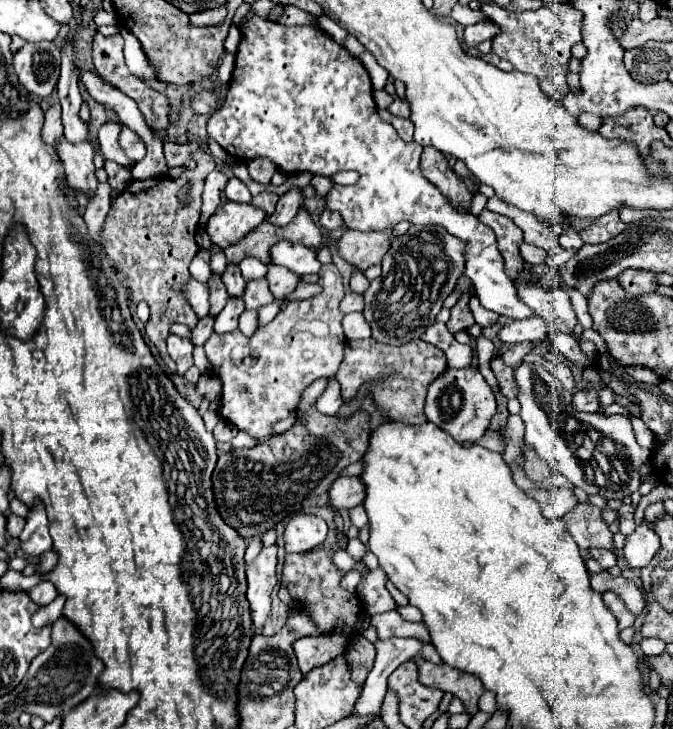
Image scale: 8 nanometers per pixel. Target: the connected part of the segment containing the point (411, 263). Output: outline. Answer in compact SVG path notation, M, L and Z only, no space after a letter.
M416 225L410 227L408 233L394 239L388 255L382 261L382 275L370 281L370 287L364 291L364 319L372 329L372 339L386 345L404 345L416 341L424 335L424 331L436 321L446 297L452 293L458 277L466 271L466 247L462 239L454 237L440 225Z

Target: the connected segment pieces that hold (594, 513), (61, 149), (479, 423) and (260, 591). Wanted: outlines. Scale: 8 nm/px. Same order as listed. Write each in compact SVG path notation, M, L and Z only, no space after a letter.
M580 503L564 515L568 531L580 549L614 549L614 535L602 517L602 511L590 503Z
M62 139L58 143L58 155L64 163L68 185L78 189L86 199L92 199L92 195L98 187L96 167L92 163L92 157L94 157L92 143L72 145L66 139Z
M448 367L442 375L438 375L426 395L426 409L424 409L428 421L450 433L458 441L472 441L476 443L484 431L490 425L492 415L496 413L496 399L492 387L486 383L482 373L476 367L462 367L454 369Z
M276 545L262 549L260 555L248 565L246 569L248 577L248 591L246 599L250 603L250 617L254 631L262 629L266 617L270 615L270 593L276 579Z

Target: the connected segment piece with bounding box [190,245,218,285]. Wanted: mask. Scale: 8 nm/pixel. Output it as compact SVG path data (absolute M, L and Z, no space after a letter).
M212 245L210 251L200 249L198 255L196 255L196 257L192 259L192 263L190 263L190 273L192 273L192 277L194 277L196 281L204 283L204 285L208 283L208 275L212 275L212 269L210 269L210 257L212 257L212 253L218 253L216 245Z

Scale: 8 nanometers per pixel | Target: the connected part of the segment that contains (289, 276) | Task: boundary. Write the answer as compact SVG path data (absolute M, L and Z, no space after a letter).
M268 263L266 279L268 279L270 291L276 299L286 299L296 289L296 283L300 281L298 275L294 275L292 271L288 271L284 267L278 267L274 263Z

